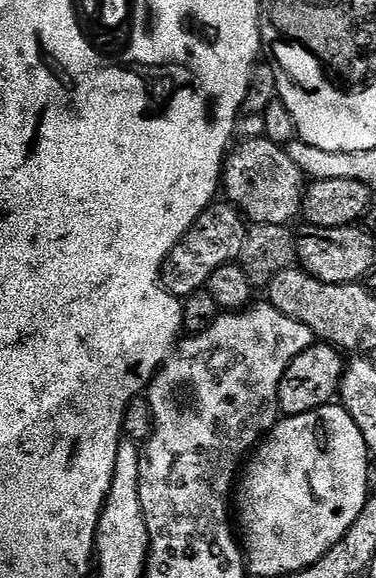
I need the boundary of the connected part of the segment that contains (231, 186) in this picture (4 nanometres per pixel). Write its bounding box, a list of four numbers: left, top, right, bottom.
[221,136,305,225]

